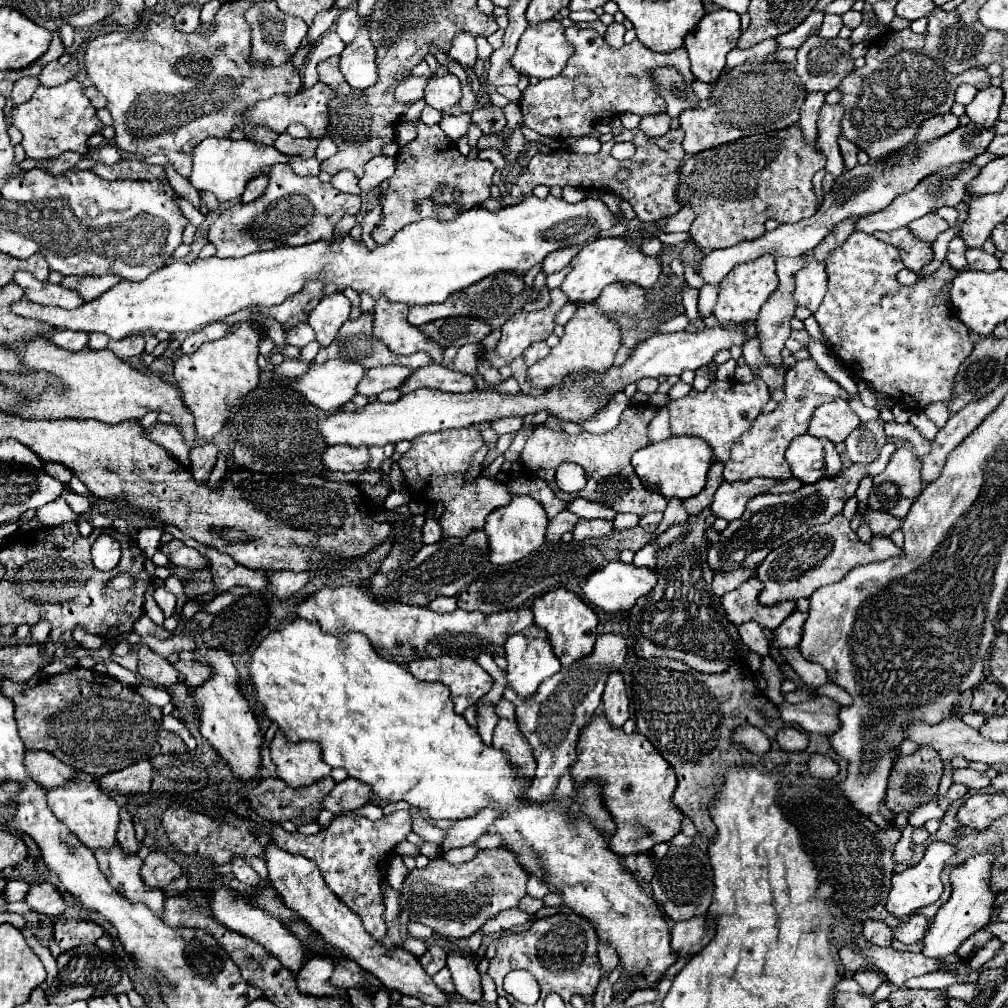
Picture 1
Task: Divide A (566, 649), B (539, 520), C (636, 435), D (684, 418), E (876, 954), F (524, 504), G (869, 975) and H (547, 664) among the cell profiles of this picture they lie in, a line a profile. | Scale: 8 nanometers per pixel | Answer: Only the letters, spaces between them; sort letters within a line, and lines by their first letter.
A
B F
C
D
E
G
H

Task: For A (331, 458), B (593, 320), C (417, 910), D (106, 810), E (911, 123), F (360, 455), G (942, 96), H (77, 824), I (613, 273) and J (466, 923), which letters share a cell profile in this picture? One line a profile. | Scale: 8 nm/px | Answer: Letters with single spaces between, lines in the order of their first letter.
A F
B
C J
D H
E G
I

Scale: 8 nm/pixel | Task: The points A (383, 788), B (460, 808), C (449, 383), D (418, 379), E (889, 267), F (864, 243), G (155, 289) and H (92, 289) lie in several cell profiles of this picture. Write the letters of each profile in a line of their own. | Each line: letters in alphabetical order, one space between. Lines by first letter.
A B
C D
E F
G
H

